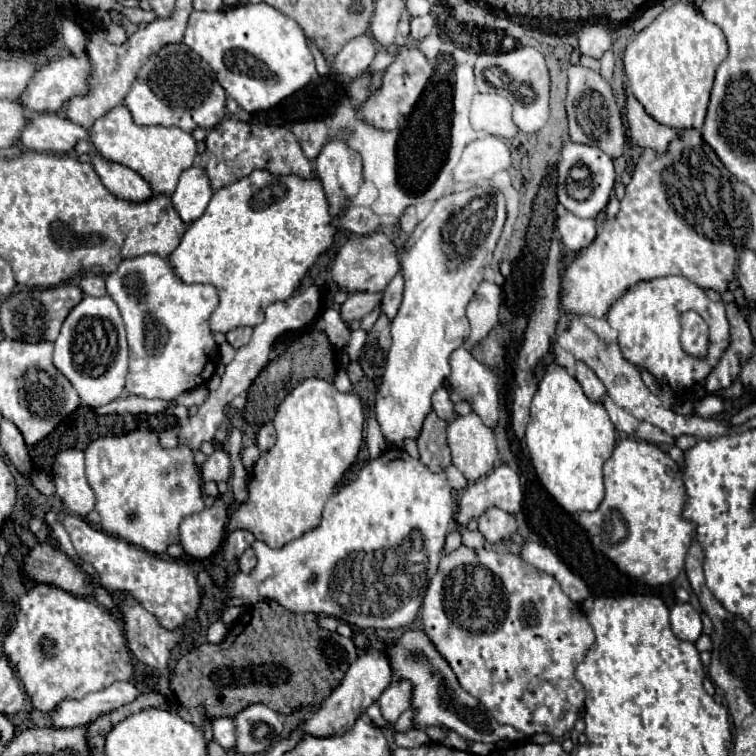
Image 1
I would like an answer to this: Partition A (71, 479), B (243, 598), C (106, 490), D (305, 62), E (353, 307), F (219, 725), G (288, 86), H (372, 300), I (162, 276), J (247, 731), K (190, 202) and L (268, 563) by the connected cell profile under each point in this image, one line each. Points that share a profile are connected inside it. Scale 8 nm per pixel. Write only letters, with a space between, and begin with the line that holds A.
A
B L
C
D G
E H
F
I
J
K

